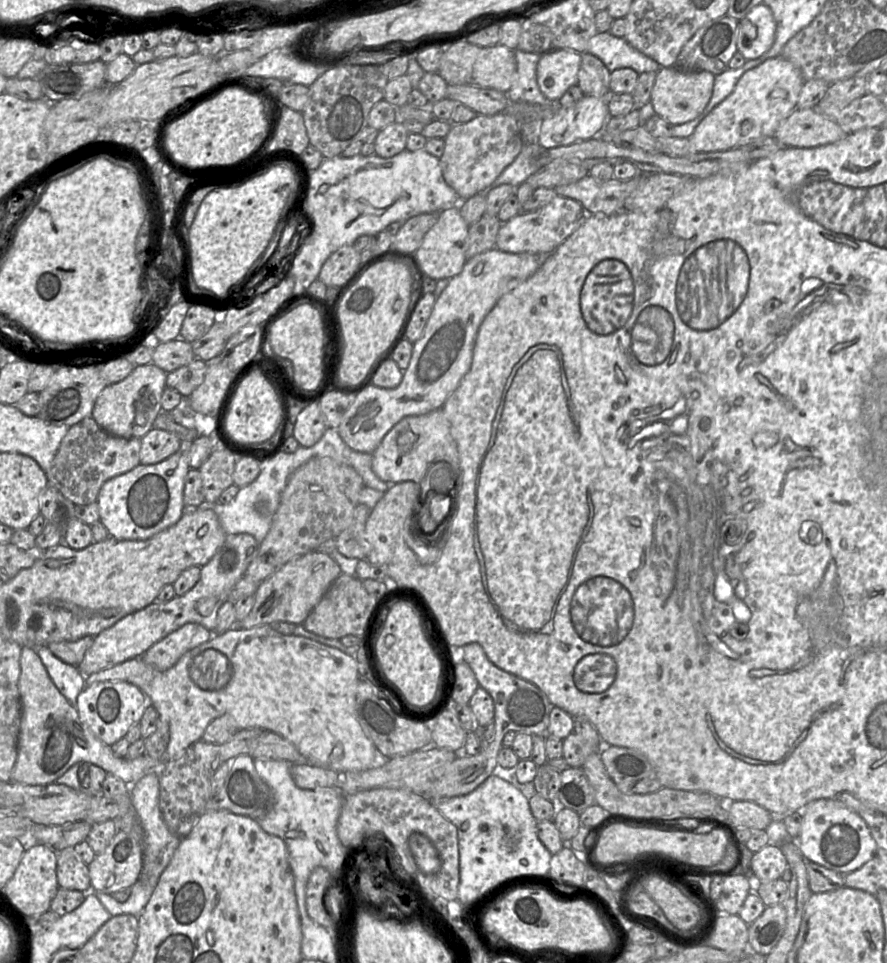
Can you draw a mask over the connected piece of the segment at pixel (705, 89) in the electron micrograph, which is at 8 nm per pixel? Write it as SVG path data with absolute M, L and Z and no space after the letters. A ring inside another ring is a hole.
M662 67L656 73L650 102L655 114L671 125L687 123L699 116L708 104L715 75L708 71L685 71L677 67Z

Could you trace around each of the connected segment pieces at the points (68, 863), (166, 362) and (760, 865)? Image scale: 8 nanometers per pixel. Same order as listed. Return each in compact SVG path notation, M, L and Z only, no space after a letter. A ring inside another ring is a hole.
M73 847L58 852L56 875L61 888L89 892L91 880L86 865Z
M177 338L157 345L152 357L152 364L166 373L170 373L190 364L195 358L191 343Z
M769 843L753 853L751 867L756 881L769 882L781 878L787 868L787 860L780 845Z

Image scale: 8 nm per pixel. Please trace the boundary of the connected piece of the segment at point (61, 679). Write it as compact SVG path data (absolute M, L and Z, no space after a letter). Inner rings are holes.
M47 646L33 648L35 648L56 688L71 705L76 707L77 697L86 687L85 676L79 671L77 666L64 663L57 658Z

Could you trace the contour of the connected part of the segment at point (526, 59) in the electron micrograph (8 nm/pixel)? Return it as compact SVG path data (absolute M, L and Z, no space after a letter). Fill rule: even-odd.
M515 49L516 80L506 92L510 102L528 102L539 105L557 103L549 102L537 84L536 68L541 55Z

